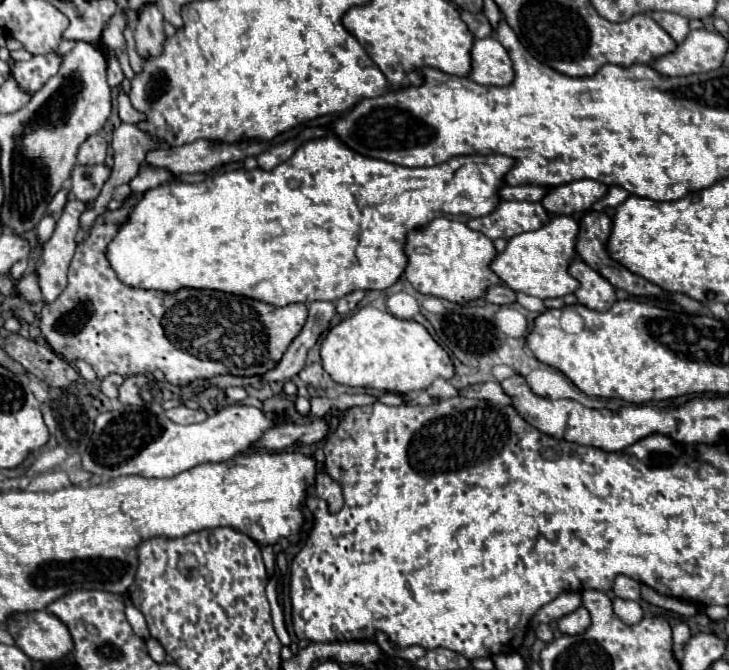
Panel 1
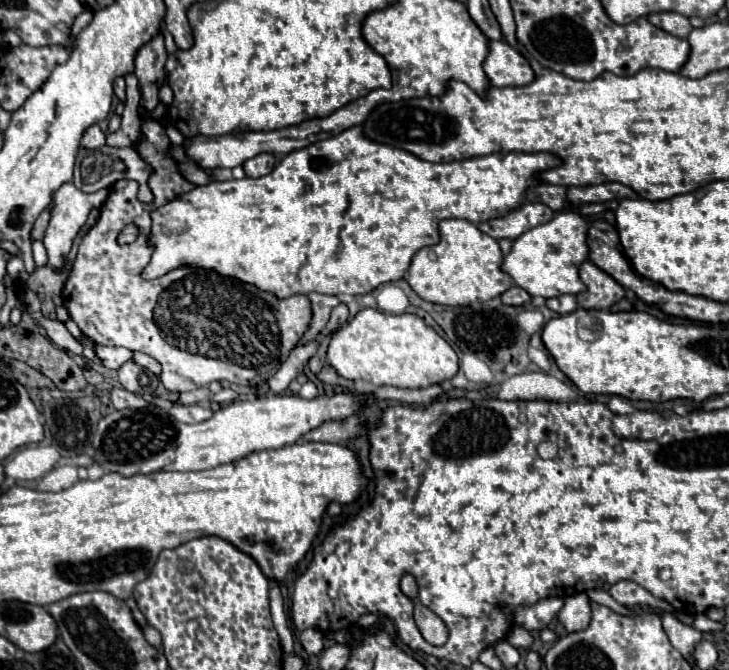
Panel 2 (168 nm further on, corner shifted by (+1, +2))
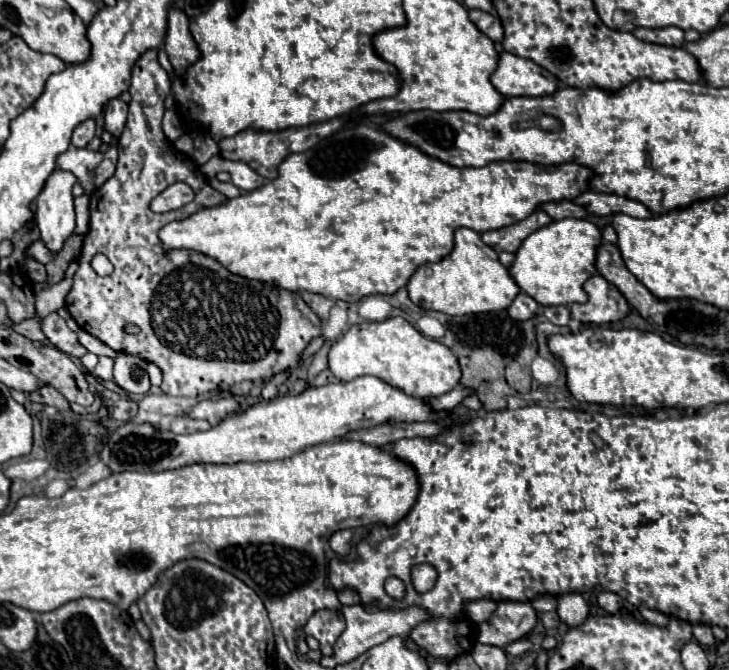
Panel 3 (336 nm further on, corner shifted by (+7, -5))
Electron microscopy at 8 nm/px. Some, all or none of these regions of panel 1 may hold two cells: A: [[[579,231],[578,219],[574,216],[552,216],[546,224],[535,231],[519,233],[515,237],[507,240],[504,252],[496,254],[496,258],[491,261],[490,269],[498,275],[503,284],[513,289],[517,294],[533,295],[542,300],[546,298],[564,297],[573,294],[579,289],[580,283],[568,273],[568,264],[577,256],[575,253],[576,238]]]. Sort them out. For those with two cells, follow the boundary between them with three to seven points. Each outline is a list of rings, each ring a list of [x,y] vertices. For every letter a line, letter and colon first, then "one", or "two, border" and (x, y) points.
A: one

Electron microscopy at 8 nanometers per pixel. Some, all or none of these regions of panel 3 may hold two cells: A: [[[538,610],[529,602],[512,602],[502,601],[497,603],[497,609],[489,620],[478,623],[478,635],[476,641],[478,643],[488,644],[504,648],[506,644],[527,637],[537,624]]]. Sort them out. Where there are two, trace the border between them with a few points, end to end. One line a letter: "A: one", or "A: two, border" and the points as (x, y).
A: one

